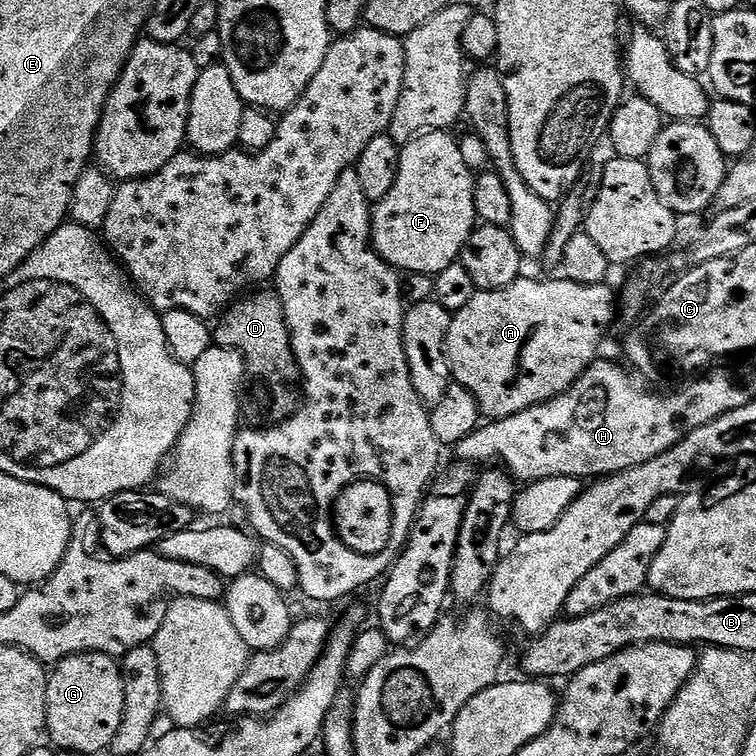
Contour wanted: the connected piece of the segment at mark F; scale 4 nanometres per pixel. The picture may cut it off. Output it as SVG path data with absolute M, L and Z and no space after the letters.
M448 130L427 131L413 137L400 149L400 165L394 186L386 198L375 201L372 208L372 247L391 268L401 273L417 272L435 278L446 266L457 263L460 251L478 227L474 206L474 172L467 168L459 150L459 139Z

